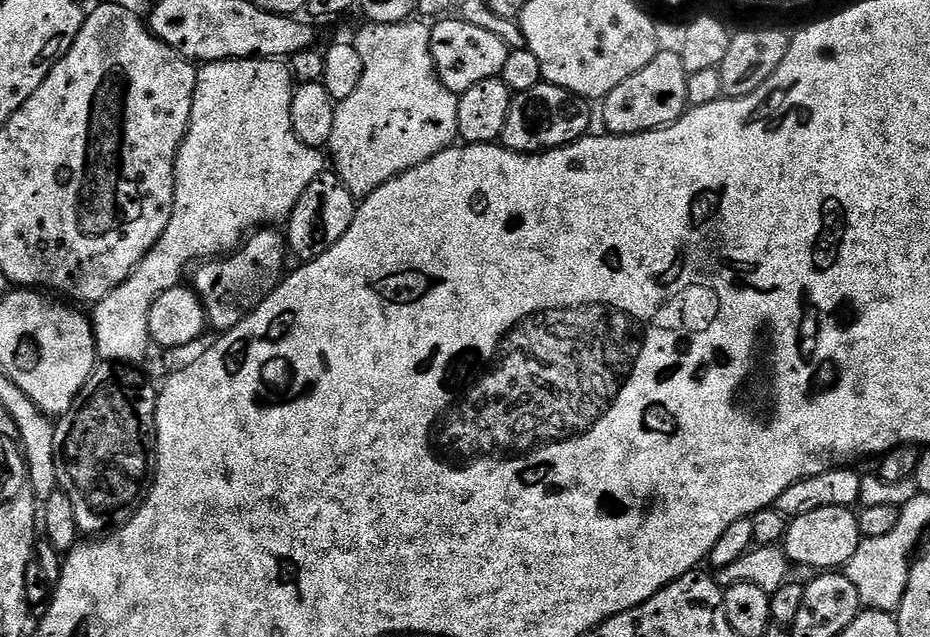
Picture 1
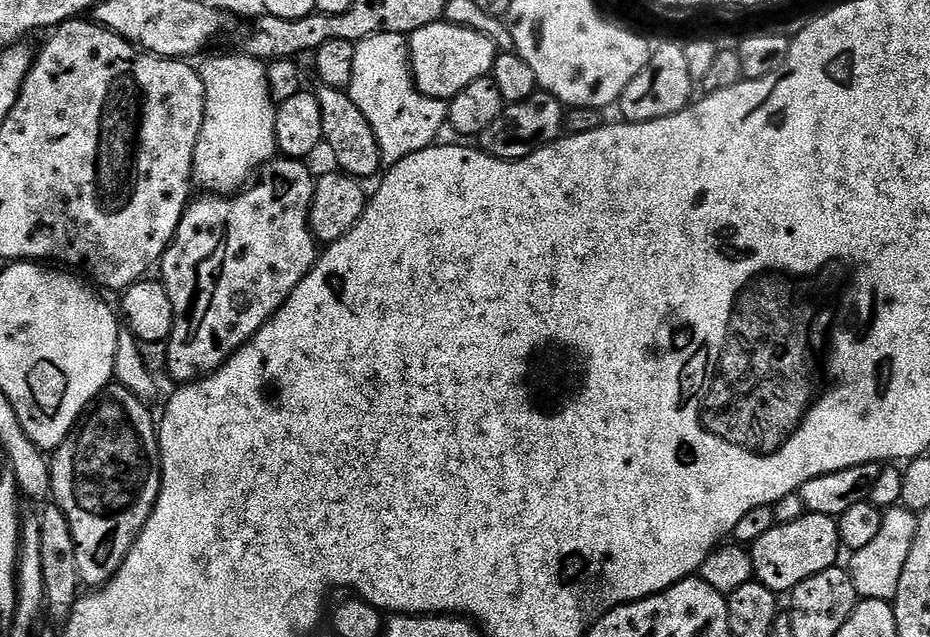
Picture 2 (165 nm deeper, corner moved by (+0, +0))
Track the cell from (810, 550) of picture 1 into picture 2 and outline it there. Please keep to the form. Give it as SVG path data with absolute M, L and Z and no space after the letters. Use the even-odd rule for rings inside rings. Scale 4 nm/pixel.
M807 513L798 522L777 524L766 530L758 542L750 545L752 553L752 574L762 586L777 594L791 593L806 578L822 574L822 570L837 567L836 560L842 555L840 535L836 520L822 514Z

